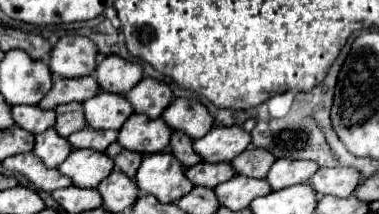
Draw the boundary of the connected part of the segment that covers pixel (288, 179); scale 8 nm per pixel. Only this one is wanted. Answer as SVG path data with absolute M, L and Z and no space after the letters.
M276 160L266 176L272 190L282 190L294 184L304 184L318 170L314 162L308 160Z

